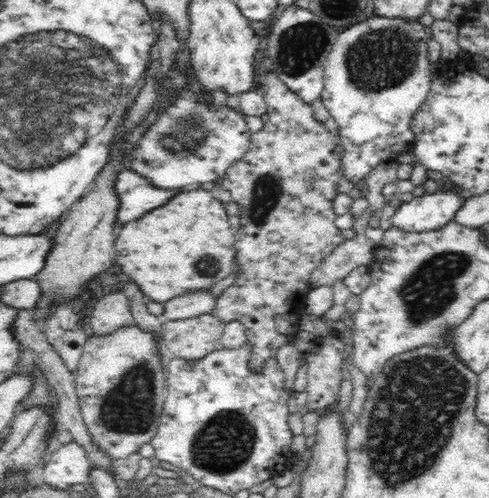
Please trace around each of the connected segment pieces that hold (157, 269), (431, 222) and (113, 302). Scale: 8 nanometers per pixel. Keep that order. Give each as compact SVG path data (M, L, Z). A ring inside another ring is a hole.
M192 190L174 196L168 204L144 214L136 222L120 228L116 238L116 262L140 290L164 303L180 294L210 288L233 273L235 248L226 246L232 232L226 226L226 210L220 200L206 190Z
M459 186L452 190L422 193L409 202L403 202L390 218L390 224L408 232L439 229L453 220L468 195L469 193ZM458 189L464 197L458 195Z
M108 294L100 298L86 316L86 330L90 335L103 336L120 328L135 325L130 301L124 294Z

